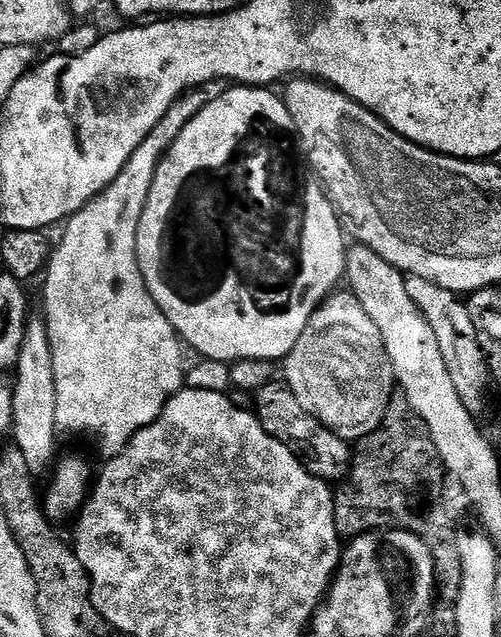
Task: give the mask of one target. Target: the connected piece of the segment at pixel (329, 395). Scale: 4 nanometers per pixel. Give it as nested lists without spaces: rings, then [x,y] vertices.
[[[336,291],[315,308],[309,323],[305,323],[305,331],[301,331],[301,339],[297,339],[293,351],[286,357],[286,365],[285,381],[293,395],[297,395],[297,403],[348,443],[358,443],[362,437],[377,431],[385,419],[385,411],[391,406],[391,396],[397,392],[395,368],[385,351],[385,339],[381,339],[377,323],[365,315],[365,307],[361,307],[350,291]]]

